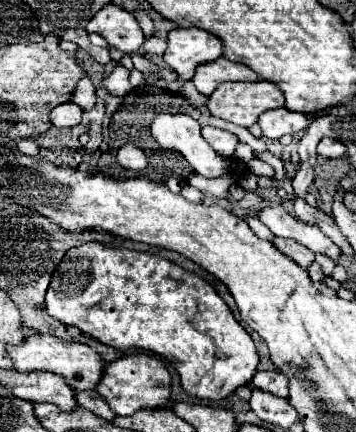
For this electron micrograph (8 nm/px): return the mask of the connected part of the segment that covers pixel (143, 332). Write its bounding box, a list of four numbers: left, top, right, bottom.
[46,243,256,399]

